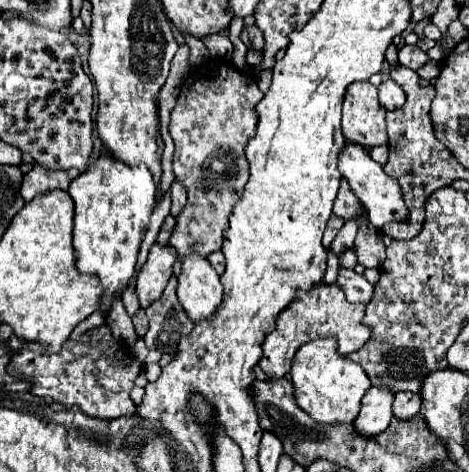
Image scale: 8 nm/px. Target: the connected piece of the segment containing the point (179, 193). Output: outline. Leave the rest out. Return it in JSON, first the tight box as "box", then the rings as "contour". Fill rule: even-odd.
{"box":[170,179,186,217],"contour":[[[178,179],[172,181],[172,185],[170,185],[170,195],[172,195],[170,215],[176,217],[176,215],[182,211],[182,207],[186,205],[186,189],[184,189],[184,185],[182,185]]]}

